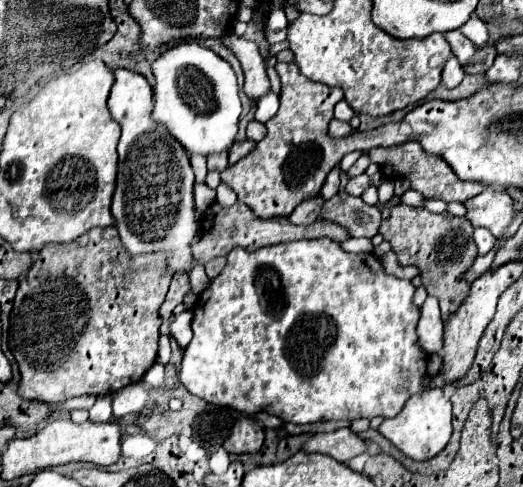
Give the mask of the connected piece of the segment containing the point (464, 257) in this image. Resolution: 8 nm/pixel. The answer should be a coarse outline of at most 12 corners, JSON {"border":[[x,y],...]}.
{"border":[[382,209],[380,235],[420,269],[444,321],[478,257],[466,217]]}

